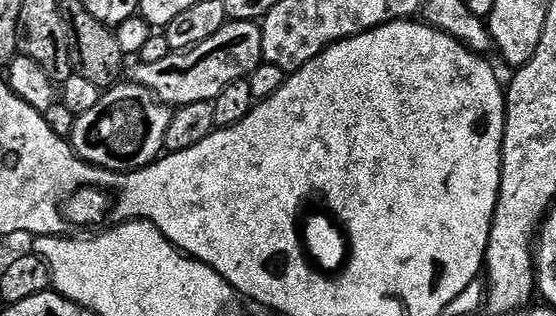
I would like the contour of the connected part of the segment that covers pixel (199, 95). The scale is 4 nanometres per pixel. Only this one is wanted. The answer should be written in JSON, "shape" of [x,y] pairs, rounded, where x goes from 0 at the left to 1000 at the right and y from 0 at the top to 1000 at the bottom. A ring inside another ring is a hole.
{"shape":[[[412,66],[376,130],[342,149],[327,168],[311,168],[297,193],[241,203],[232,237],[245,263],[279,297],[281,316],[313,345],[347,332],[347,320],[385,320],[419,256],[451,244],[473,199],[473,89],[464,70],[433,73]]]}

